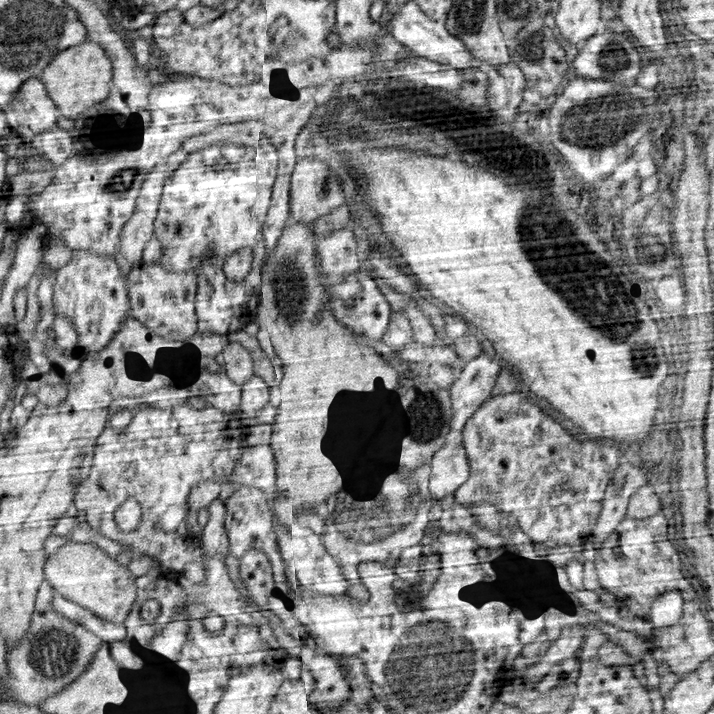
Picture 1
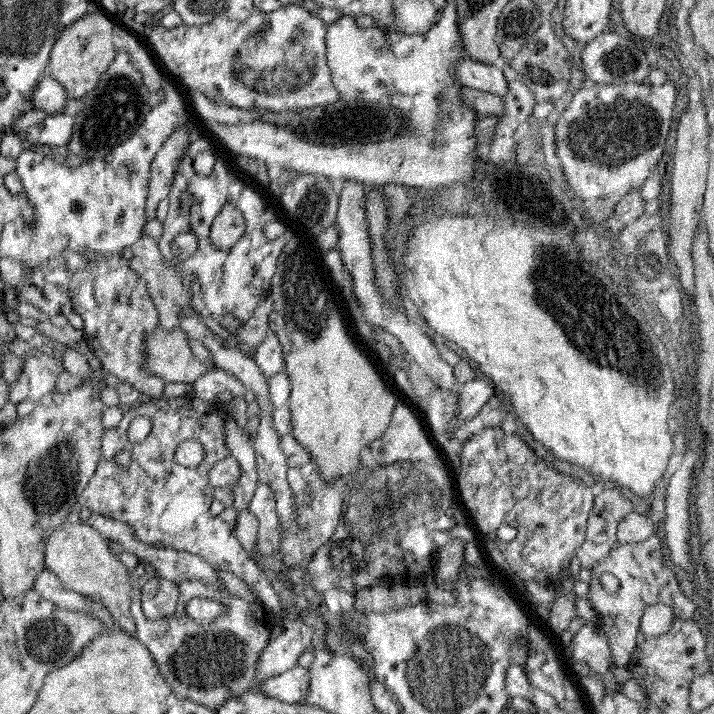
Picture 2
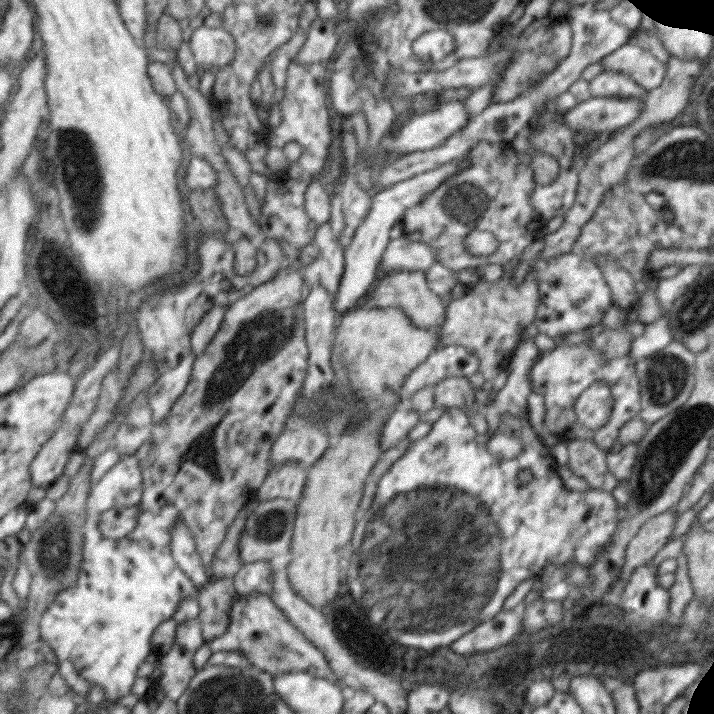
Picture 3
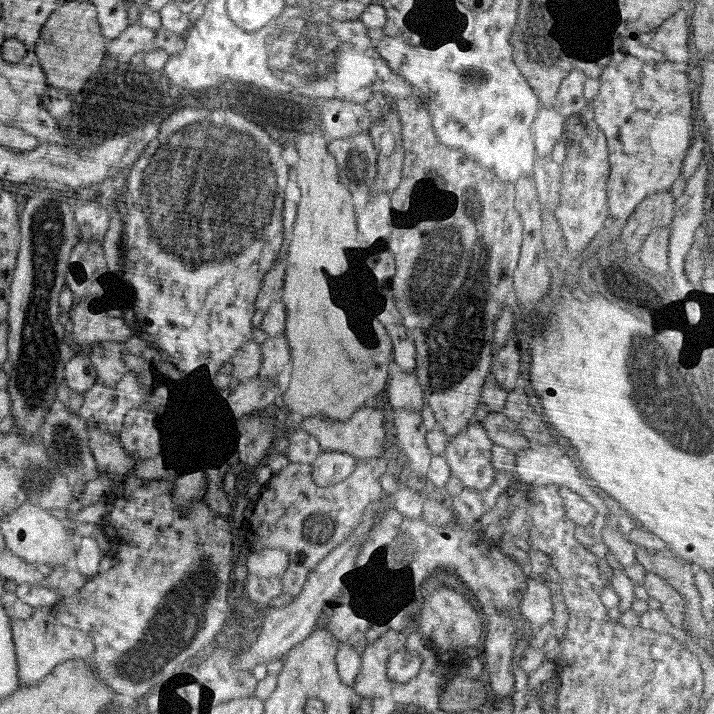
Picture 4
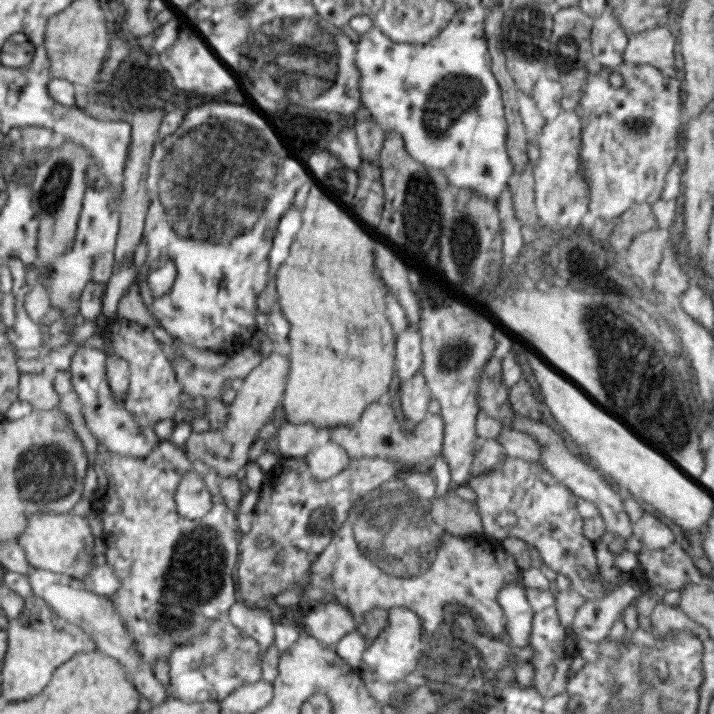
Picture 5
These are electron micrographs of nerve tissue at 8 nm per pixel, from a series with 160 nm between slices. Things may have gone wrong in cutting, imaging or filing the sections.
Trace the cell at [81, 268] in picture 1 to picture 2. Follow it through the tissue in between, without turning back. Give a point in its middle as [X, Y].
[119, 314]

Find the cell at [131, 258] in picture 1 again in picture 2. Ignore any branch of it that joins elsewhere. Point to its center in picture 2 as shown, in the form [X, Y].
[164, 166]

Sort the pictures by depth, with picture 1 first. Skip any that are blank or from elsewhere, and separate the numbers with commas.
1, 2, 5, 4, 3

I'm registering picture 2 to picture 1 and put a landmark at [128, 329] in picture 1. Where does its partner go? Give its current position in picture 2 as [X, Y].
[140, 310]

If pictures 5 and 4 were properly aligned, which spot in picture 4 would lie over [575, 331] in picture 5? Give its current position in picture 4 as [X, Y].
[586, 319]

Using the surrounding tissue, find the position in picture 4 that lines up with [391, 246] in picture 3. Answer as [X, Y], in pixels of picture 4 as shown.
[373, 462]

